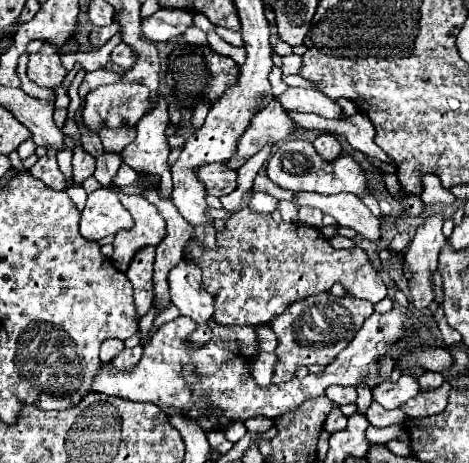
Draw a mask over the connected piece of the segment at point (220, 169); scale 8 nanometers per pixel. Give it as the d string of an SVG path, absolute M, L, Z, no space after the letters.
M206 164L194 170L196 178L206 186L206 192L212 196L226 196L236 188L236 172L226 164Z

